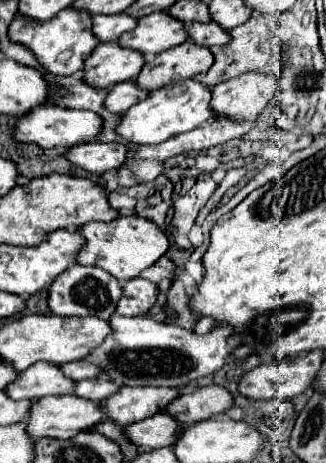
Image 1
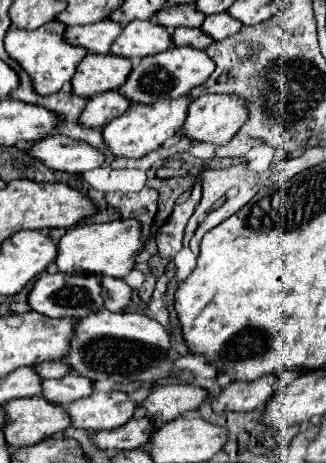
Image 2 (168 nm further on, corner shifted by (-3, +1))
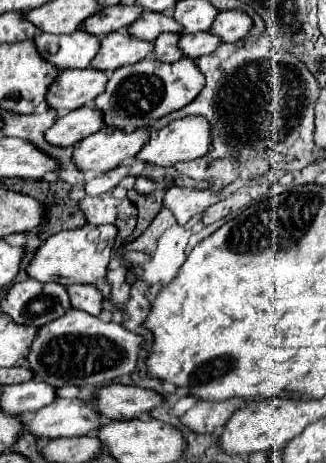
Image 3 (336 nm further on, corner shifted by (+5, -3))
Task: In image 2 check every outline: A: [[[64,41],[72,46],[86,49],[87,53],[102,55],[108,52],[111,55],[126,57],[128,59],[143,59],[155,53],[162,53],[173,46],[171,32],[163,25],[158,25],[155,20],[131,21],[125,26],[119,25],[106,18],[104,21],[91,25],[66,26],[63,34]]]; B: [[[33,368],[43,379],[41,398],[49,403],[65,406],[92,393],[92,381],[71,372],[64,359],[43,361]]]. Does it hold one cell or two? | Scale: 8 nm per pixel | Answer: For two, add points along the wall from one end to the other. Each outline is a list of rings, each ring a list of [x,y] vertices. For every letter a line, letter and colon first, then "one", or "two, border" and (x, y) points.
A: two, border (124, 26), (109, 46), (110, 51)
B: two, border (71, 372), (67, 372), (58, 378), (50, 377), (43, 380)

